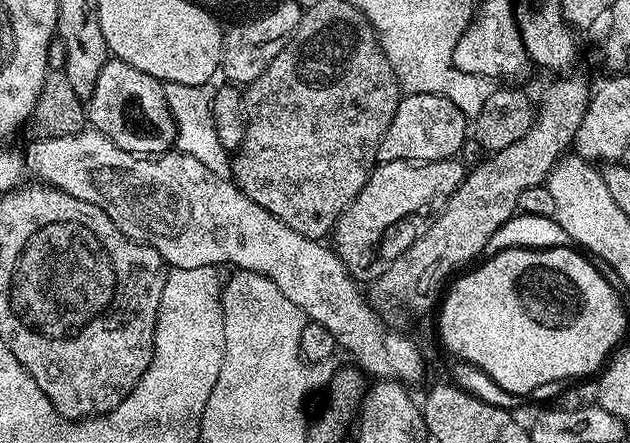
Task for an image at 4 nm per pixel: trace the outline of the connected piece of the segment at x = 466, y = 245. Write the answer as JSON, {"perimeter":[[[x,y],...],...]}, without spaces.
{"perimeter":[[[571,75],[553,78],[556,80],[545,89],[544,100],[541,103],[539,100],[536,119],[526,137],[522,137],[522,141],[514,141],[514,145],[506,145],[506,149],[491,152],[485,163],[478,164],[473,171],[471,168],[465,174],[462,185],[458,185],[458,189],[439,208],[440,216],[405,249],[404,255],[398,256],[381,273],[376,283],[377,304],[405,307],[416,315],[430,310],[432,306],[433,310],[449,282],[448,274],[456,270],[459,272],[465,265],[471,264],[471,259],[483,252],[487,241],[499,227],[517,214],[519,195],[547,180],[553,165],[564,158],[575,144],[578,125],[582,125],[582,117],[586,117],[586,109],[592,99],[593,88],[588,87],[587,81],[580,75]]]}

